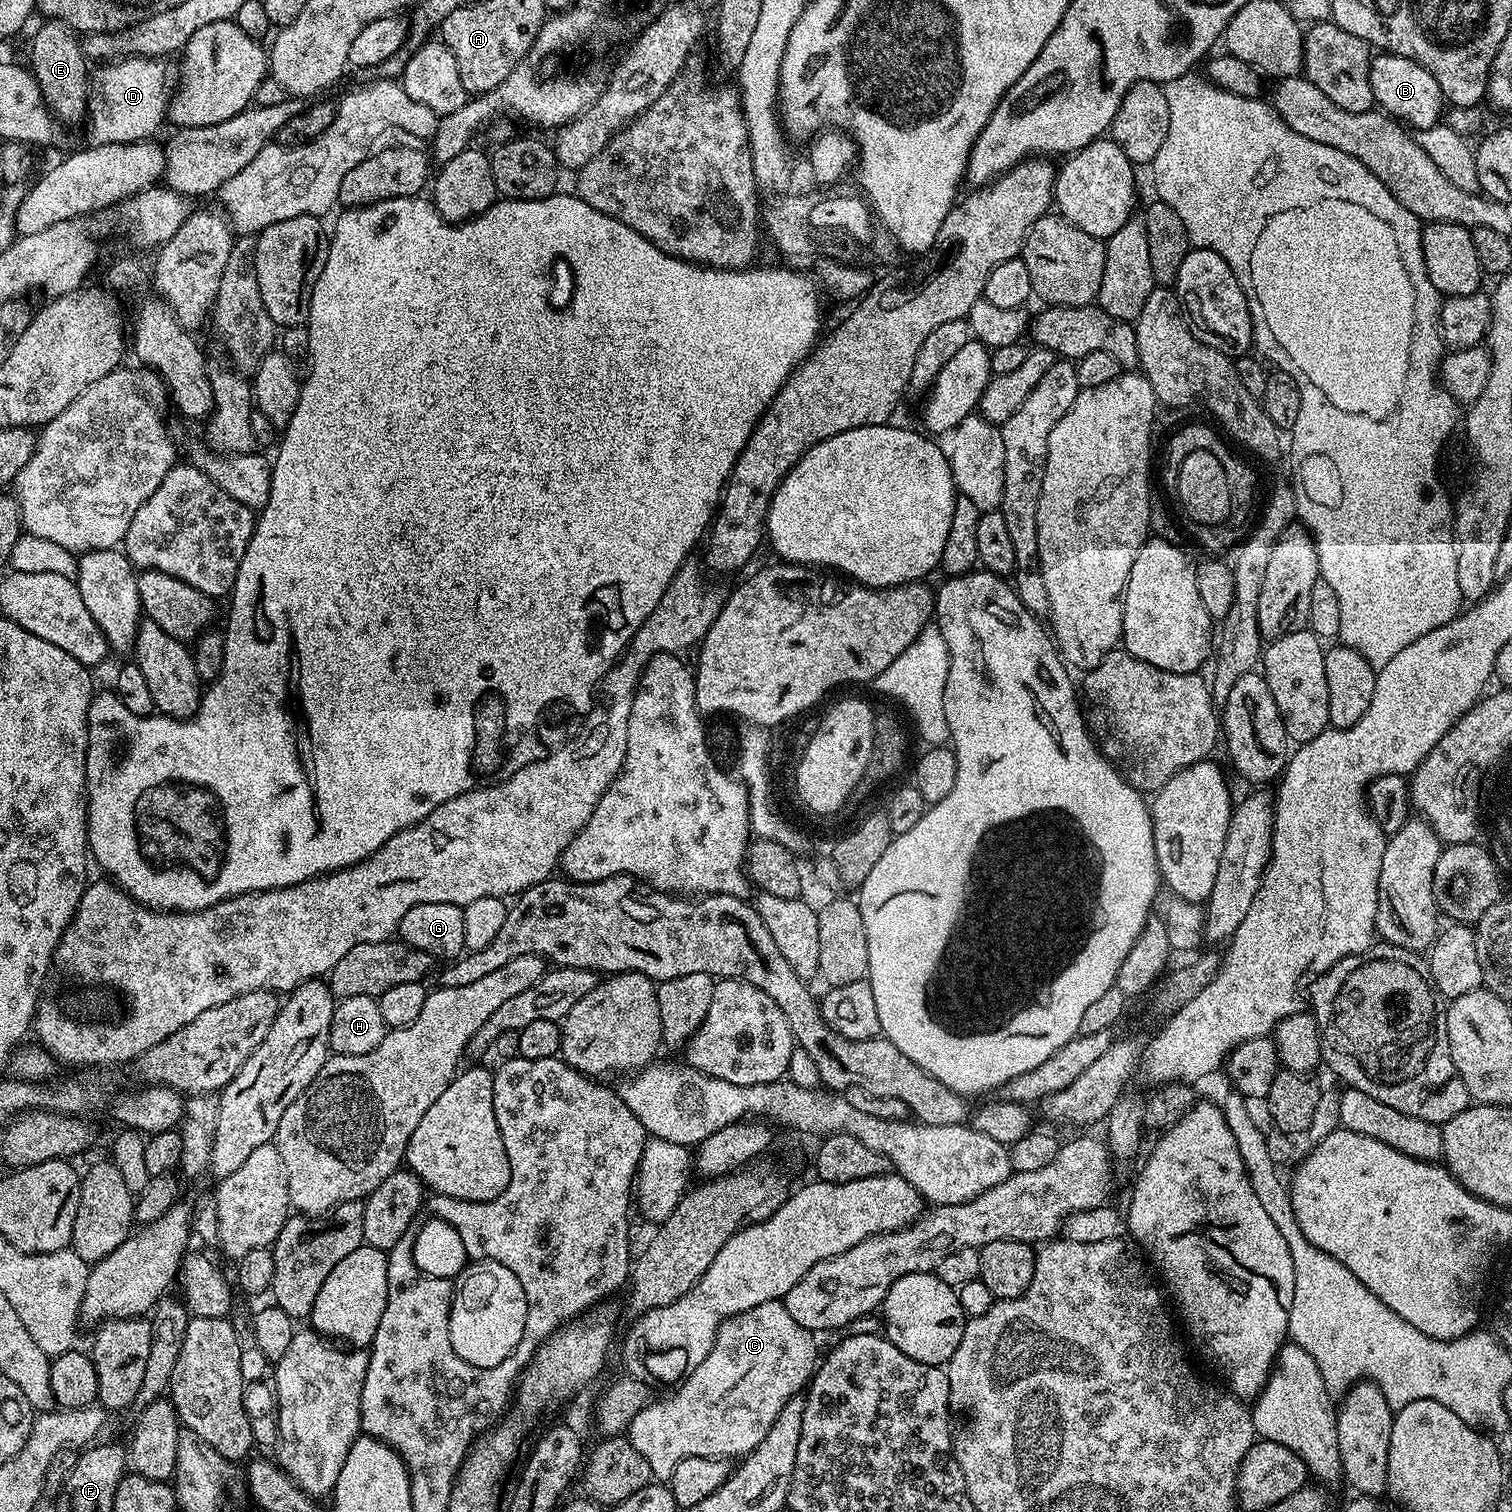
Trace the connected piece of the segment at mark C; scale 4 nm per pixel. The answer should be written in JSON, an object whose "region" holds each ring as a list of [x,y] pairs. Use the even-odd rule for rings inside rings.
{"region":[[[779,1300],[762,1302],[762,1306],[754,1306],[754,1310],[746,1310],[742,1314],[732,1316],[718,1330],[714,1338],[714,1346],[710,1354],[686,1379],[675,1389],[673,1396],[665,1400],[653,1399],[628,1423],[626,1435],[629,1442],[650,1462],[652,1475],[657,1481],[666,1482],[674,1474],[674,1466],[682,1462],[682,1458],[697,1456],[698,1458],[743,1458],[753,1452],[766,1438],[770,1426],[774,1426],[774,1418],[790,1402],[792,1396],[799,1395],[811,1381],[813,1372],[818,1367],[816,1344],[813,1333],[807,1328],[798,1326],[790,1310]]]}

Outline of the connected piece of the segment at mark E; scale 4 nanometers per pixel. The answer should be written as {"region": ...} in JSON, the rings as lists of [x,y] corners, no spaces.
{"region":[[[51,18],[32,36],[32,64],[30,71],[35,76],[44,95],[44,103],[48,105],[53,117],[65,125],[76,124],[88,114],[88,98],[90,95],[90,68],[86,48],[76,41],[77,33],[62,20]]]}

